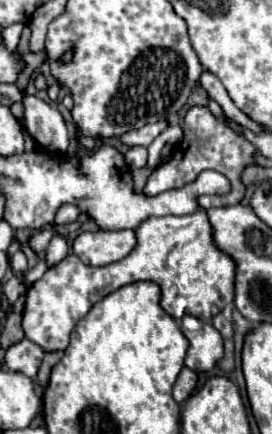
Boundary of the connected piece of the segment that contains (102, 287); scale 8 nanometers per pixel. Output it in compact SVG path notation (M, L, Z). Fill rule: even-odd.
M196 211L194 215L184 215L184 217L150 217L136 229L136 235L138 235L138 245L134 247L134 251L116 263L110 263L104 267L92 267L92 265L84 265L76 255L68 255L58 265L50 267L42 275L42 279L32 283L26 291L26 305L22 313L22 329L26 337L36 345L40 345L44 351L66 349L72 329L92 309L94 303L104 299L108 293L136 281L156 283L162 293L160 305L174 319L182 319L184 315L194 315L196 319L212 321L214 315L218 315L228 303L234 301L236 267L226 253L216 249L212 241L212 229L204 211Z

